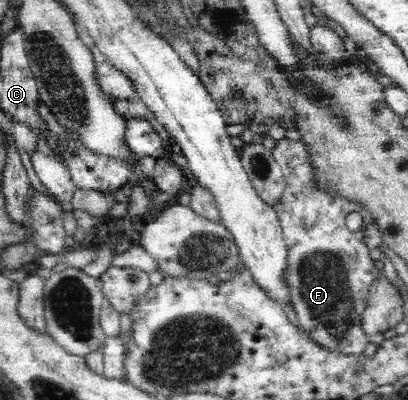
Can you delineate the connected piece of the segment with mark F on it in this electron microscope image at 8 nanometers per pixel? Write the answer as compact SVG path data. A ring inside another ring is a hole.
M284 137L277 141L276 147L271 150L273 157L281 165L285 177L285 188L280 201L273 206L277 211L281 229L288 248L285 273L281 276L282 282L288 286L289 302L293 305L297 318L305 333L321 349L335 351L337 355L362 357L369 336L362 328L363 311L367 309L367 301L371 296L371 286L374 279L380 275L380 269L370 258L370 248L364 244L366 228L373 222L372 216L366 209L348 203L339 197L329 197L324 190L317 189L311 177L311 162L305 143L292 141ZM352 211L359 211L363 217L362 226L358 231L350 231L346 226L346 217Z

